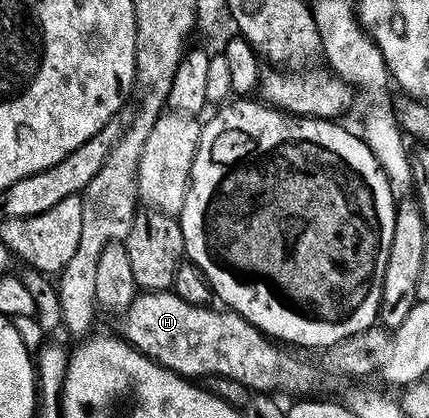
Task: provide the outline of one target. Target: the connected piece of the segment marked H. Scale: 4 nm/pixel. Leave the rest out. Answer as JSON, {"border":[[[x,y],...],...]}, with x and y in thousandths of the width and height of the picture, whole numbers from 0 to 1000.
{"border":[[[396,696],[389,701],[340,701],[331,699],[310,722],[305,734],[287,751],[287,768],[291,768],[291,797],[287,797],[289,813],[298,816],[322,844],[347,854],[354,864],[375,873],[385,883],[413,895],[417,902],[434,907],[469,907],[459,902],[527,902],[534,911],[555,911],[562,921],[573,921],[576,928],[590,931],[592,943],[599,945],[657,945],[655,940],[702,940],[692,945],[711,945],[720,931],[720,921],[730,921],[739,911],[741,895],[734,890],[732,876],[709,873],[702,864],[690,864],[674,842],[641,823],[629,809],[620,806],[615,797],[601,792],[592,778],[580,768],[571,768],[552,749],[541,744],[517,744],[506,734],[455,734],[445,725],[427,725],[427,715],[417,715],[410,701]]]}

